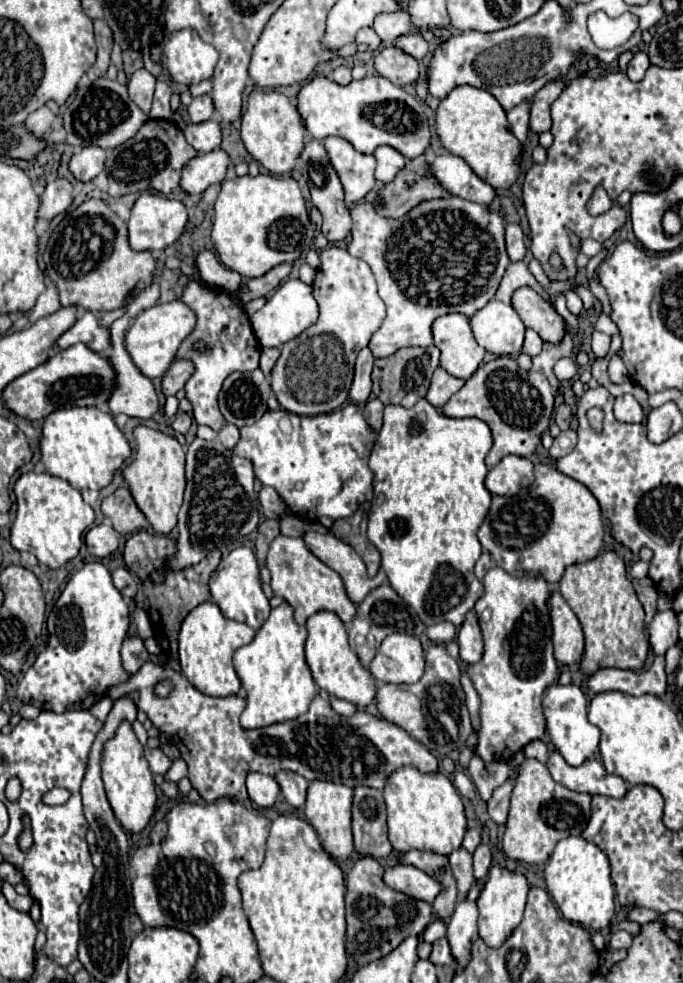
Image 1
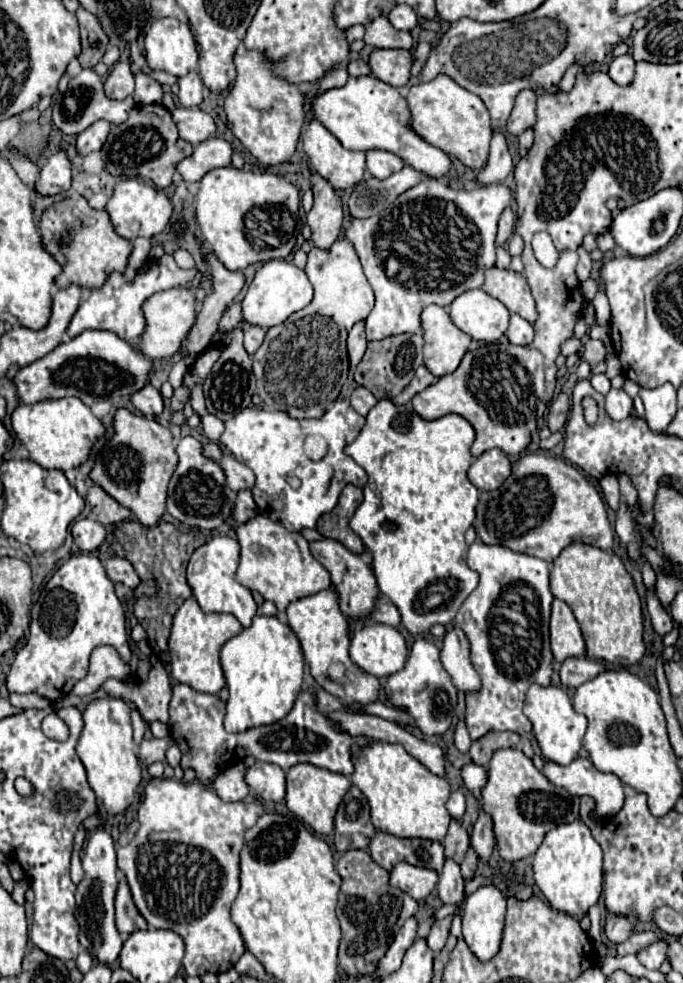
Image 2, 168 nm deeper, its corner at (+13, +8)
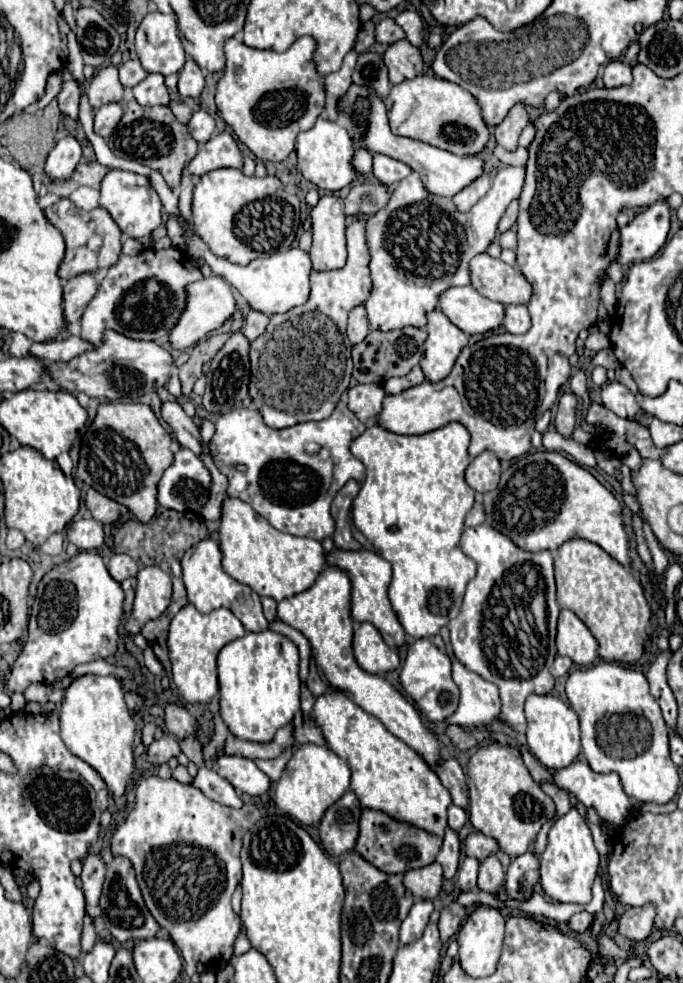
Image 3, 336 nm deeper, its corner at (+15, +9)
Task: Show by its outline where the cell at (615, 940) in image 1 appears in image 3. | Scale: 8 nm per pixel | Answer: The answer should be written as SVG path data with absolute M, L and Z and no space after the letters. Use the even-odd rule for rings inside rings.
M640 906L640 908L628 908L618 918L618 934L640 942L644 940L654 926L654 906Z

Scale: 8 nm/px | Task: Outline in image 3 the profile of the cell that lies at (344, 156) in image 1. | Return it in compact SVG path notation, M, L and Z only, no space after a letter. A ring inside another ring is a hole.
M318 118L310 130L300 132L296 140L298 168L302 176L326 192L342 190L344 186L350 186L354 180L358 180L358 172L352 168L352 152L356 152L356 144L352 144L352 136L348 134L346 126L324 118Z

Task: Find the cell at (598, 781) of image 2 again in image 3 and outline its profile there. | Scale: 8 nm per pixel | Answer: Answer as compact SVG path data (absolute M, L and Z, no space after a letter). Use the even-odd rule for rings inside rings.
M576 760L570 766L556 770L554 772L554 784L570 794L574 794L586 808L594 808L596 814L600 818L604 818L604 822L608 824L624 824L630 816L632 816L632 804L628 802L628 796L620 784L620 776L612 774L598 774L594 772L584 760Z

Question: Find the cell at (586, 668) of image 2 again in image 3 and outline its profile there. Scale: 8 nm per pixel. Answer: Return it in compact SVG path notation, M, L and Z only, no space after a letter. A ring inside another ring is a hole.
M556 656L556 660L554 660L554 664L552 664L550 672L552 672L552 676L556 676L556 678L558 678L558 676L568 674L570 666L572 666L572 660L570 660L570 658L566 658L566 656Z

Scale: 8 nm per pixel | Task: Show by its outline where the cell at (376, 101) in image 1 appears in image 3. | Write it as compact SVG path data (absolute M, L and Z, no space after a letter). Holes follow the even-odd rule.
M352 84L348 88L348 92L338 100L338 112L340 114L352 114L356 110L356 100L360 96L368 96L368 100L372 100L372 108L370 108L368 120L364 124L364 136L360 136L360 146L368 148L368 152L372 152L372 154L380 152L380 154L392 156L392 158L408 164L412 170L416 170L422 176L424 186L426 186L428 192L432 192L436 196L452 198L464 186L468 186L470 180L476 180L484 172L484 162L482 162L480 156L456 156L456 154L452 154L448 150L440 150L436 146L430 146L430 144L418 142L418 140L410 140L410 138L402 138L402 136L392 134L390 126L388 126L388 116L386 116L384 102L376 100L376 96L372 96L372 92L368 92L368 88L360 88L358 84Z

